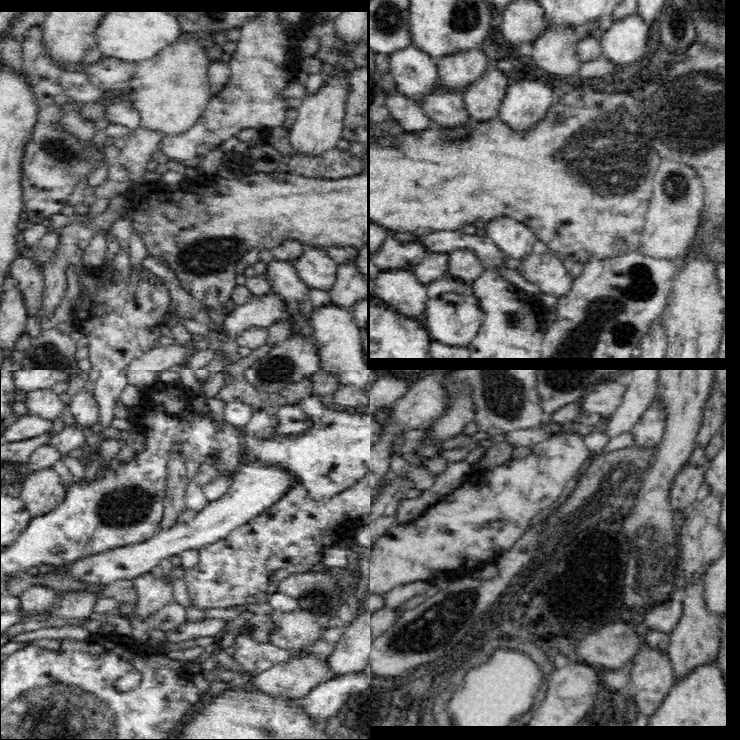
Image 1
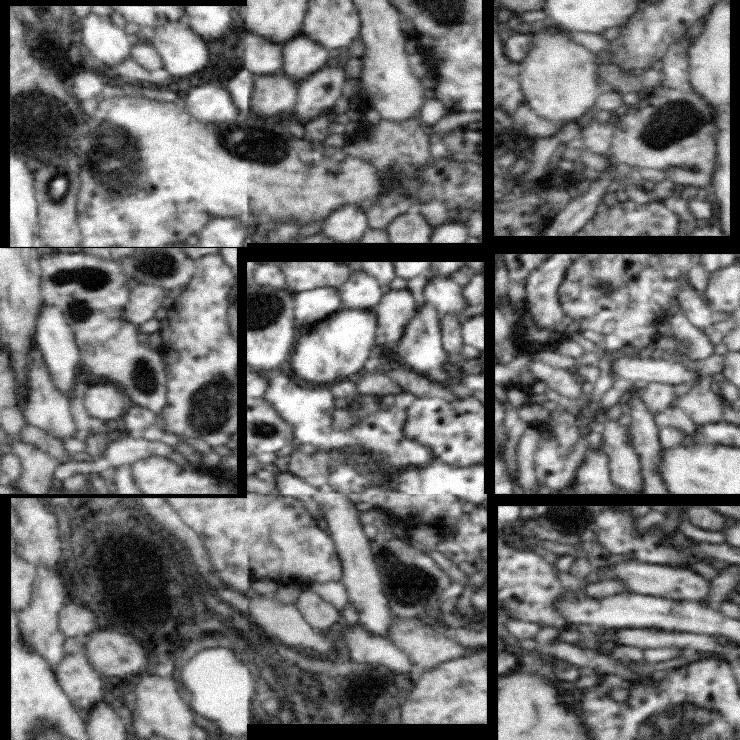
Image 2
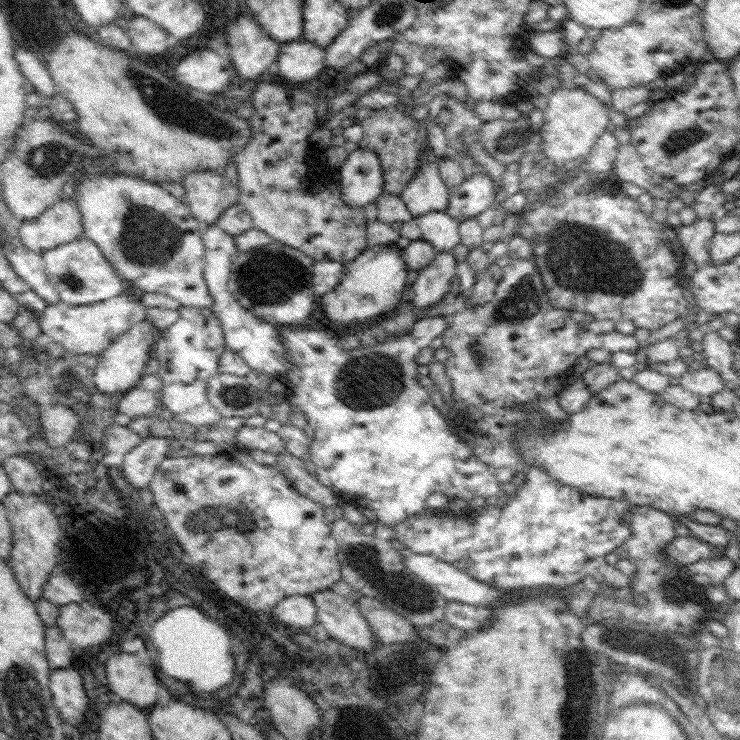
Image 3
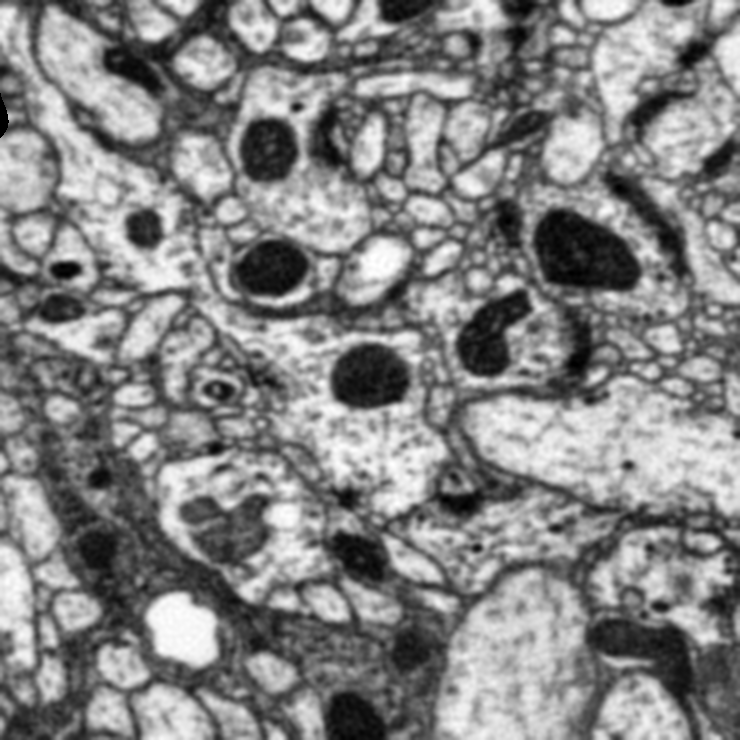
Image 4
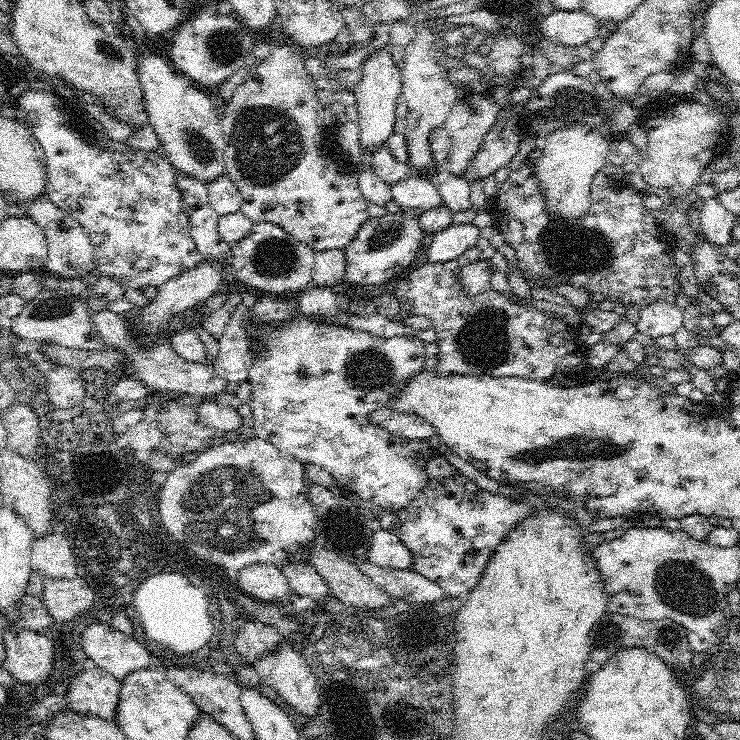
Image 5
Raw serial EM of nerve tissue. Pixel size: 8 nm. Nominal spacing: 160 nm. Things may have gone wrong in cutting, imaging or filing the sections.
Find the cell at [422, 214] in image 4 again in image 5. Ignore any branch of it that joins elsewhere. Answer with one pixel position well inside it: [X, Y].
[418, 192]

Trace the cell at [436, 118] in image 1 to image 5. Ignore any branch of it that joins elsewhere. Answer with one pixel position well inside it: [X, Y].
[307, 19]

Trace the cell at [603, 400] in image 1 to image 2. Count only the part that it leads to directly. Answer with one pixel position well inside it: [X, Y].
[104, 402]

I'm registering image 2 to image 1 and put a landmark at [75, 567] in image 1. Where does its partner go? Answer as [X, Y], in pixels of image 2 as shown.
[669, 581]

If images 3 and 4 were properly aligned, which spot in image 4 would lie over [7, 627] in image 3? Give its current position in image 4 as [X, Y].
[7, 627]

